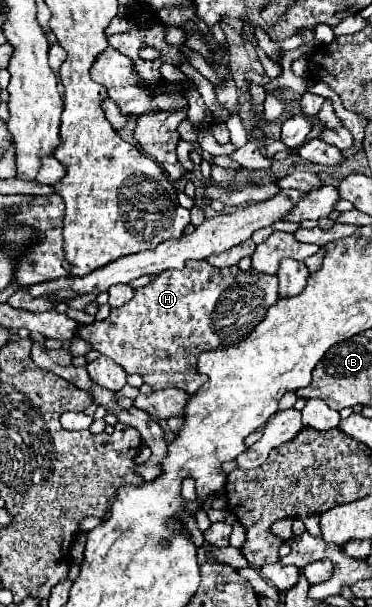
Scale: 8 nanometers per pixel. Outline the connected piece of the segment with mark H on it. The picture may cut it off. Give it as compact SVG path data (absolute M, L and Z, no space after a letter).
M187 261L183 269L163 271L153 283L135 289L135 297L121 305L111 307L105 321L93 321L79 329L79 335L99 353L111 357L117 365L125 367L127 373L137 373L143 377L153 391L177 387L187 393L197 393L207 381L207 375L199 375L197 359L203 351L229 347L241 343L267 315L267 309L277 303L277 275L259 275L253 269L241 271L239 267L217 269L207 261Z

